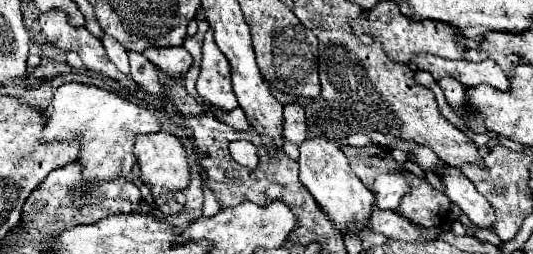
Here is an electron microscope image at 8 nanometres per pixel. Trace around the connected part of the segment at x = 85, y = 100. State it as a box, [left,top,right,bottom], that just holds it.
[43,83,161,179]

